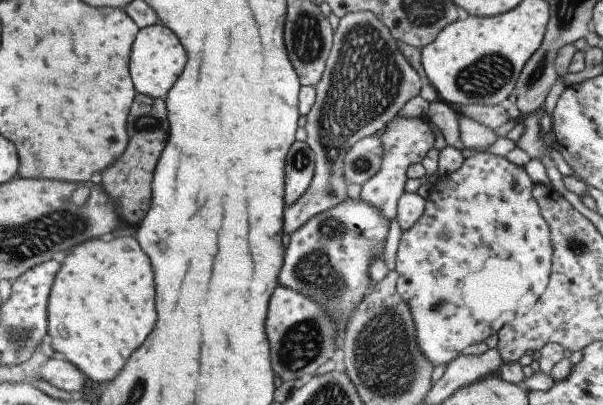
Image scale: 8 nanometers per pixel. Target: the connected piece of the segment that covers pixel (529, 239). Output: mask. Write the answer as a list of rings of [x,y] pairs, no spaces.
[[[478,152],[464,158],[462,165],[454,172],[438,177],[434,183],[429,185],[430,190],[425,197],[422,215],[418,217],[418,221],[412,227],[408,227],[406,231],[401,231],[395,257],[394,271],[398,273],[395,290],[400,299],[406,303],[412,315],[416,333],[416,345],[418,345],[420,353],[424,355],[424,359],[428,359],[432,366],[446,365],[462,349],[469,345],[483,342],[484,339],[497,333],[507,323],[512,323],[512,320],[530,311],[544,291],[550,275],[552,243],[550,243],[550,233],[546,221],[542,219],[542,214],[538,205],[536,205],[533,187],[534,184],[528,178],[523,166],[512,164],[503,156]]]

